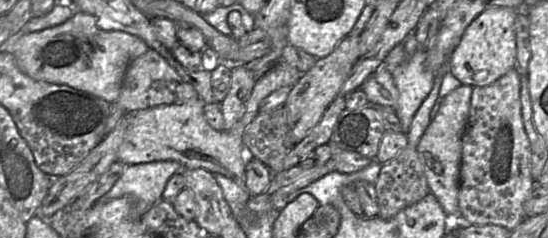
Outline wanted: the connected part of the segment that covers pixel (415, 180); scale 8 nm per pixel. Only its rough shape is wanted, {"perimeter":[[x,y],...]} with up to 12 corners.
{"perimeter":[[417,149],[382,164],[378,217],[392,219],[430,189]]}

